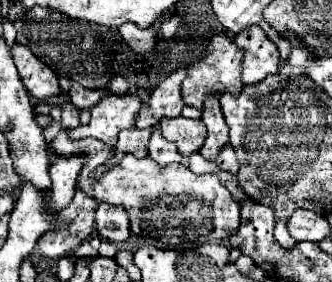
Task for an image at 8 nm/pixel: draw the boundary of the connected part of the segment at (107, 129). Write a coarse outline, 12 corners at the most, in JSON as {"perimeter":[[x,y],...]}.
{"perimeter":[[105,96],[91,108],[91,122],[69,130],[71,138],[117,144],[133,128],[141,98]]}

